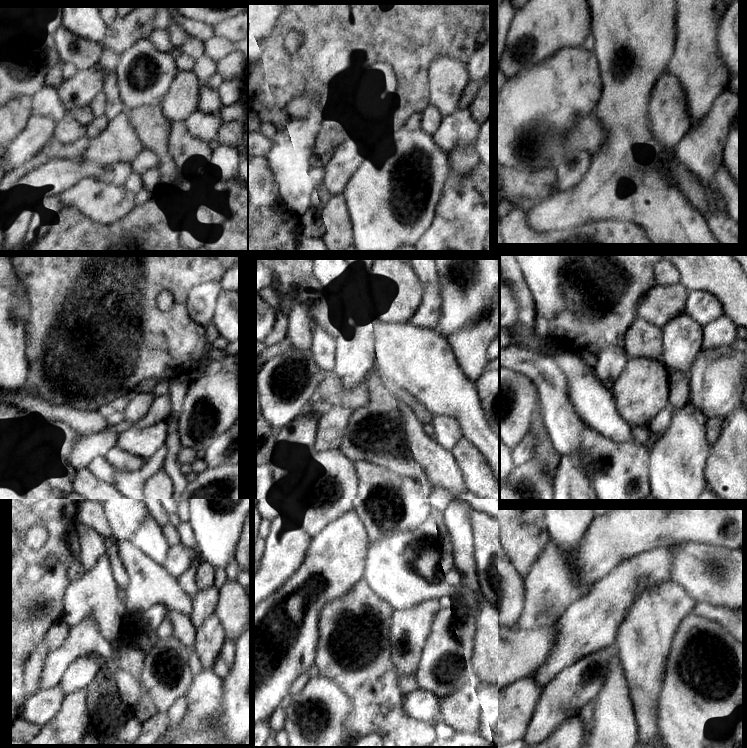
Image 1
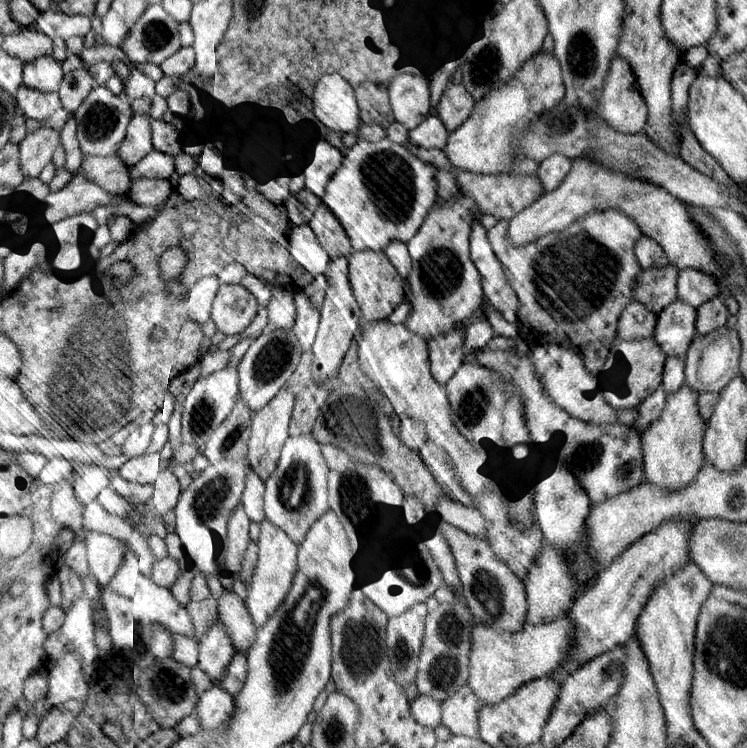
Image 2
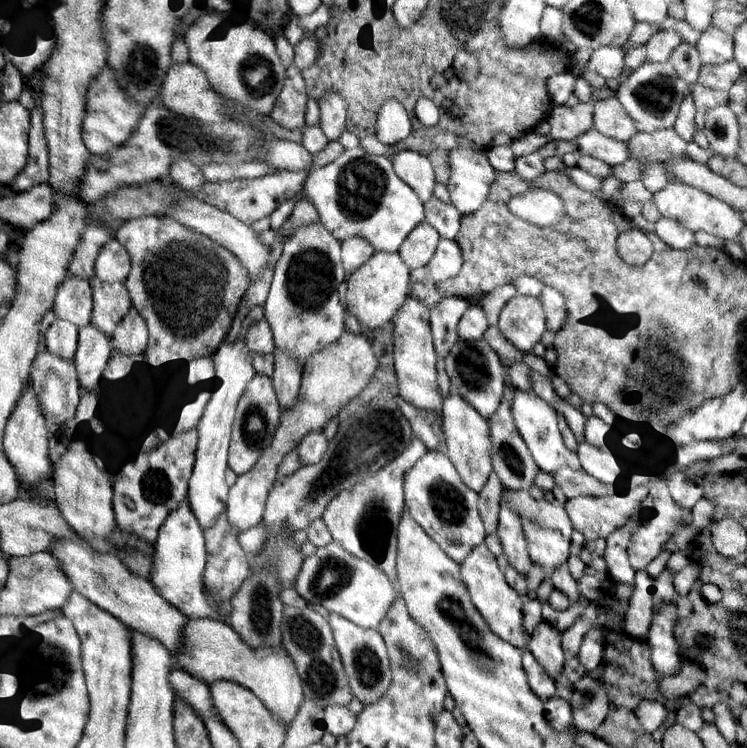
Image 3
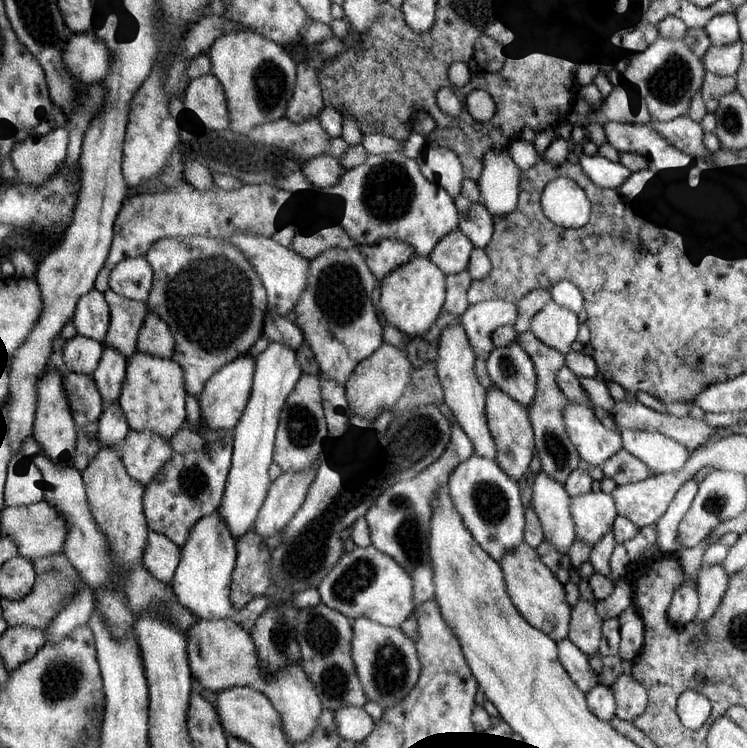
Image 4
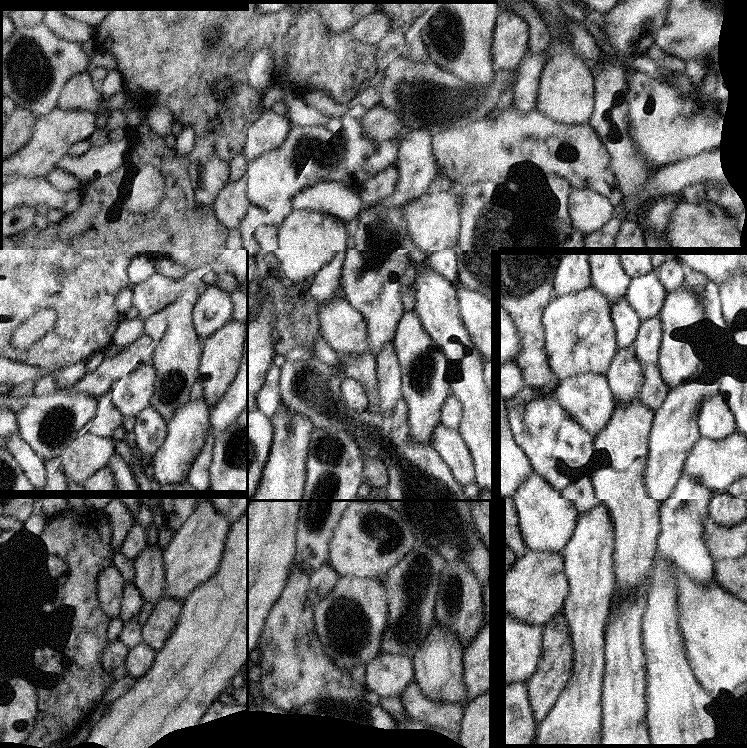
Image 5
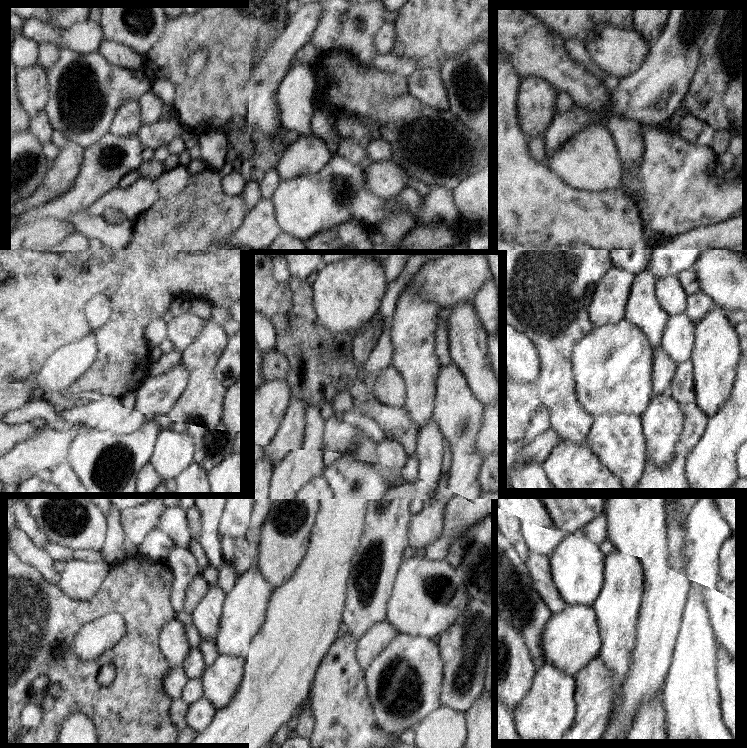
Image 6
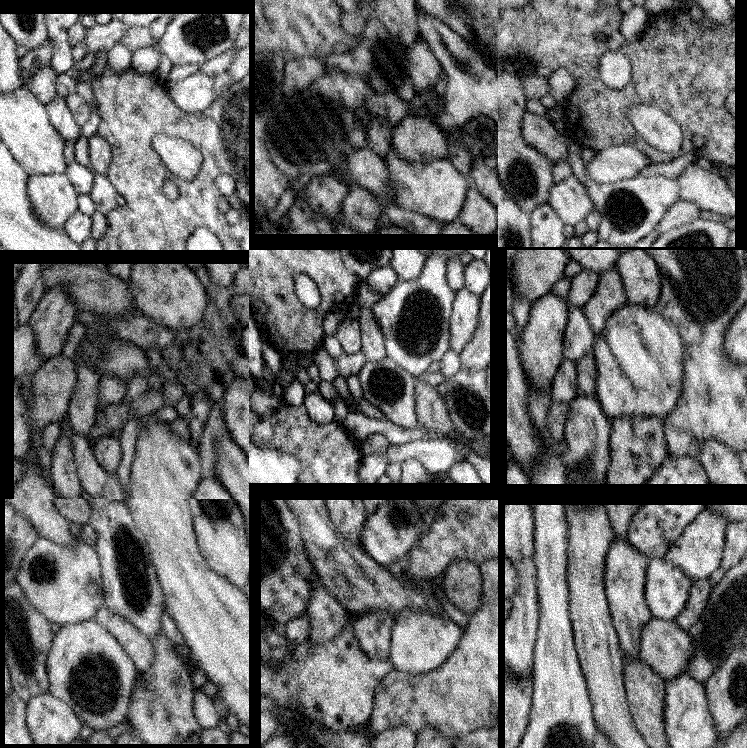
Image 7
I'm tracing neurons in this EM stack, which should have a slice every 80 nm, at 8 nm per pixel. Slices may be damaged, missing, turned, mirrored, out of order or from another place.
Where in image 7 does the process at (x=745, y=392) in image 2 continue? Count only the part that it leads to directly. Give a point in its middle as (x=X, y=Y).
(x=539, y=345)

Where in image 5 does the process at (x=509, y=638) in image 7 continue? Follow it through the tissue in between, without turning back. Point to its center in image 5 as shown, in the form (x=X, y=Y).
(x=683, y=515)

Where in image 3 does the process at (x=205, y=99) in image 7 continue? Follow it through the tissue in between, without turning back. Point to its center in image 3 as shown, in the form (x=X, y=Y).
(x=660, y=640)

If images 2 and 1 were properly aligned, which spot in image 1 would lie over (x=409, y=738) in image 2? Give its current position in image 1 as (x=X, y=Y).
(x=402, y=732)

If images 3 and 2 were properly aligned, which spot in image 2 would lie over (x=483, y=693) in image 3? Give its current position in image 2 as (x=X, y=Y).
(x=296, y=682)

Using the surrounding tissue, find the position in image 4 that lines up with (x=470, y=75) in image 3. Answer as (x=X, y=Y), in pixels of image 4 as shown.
(x=492, y=63)

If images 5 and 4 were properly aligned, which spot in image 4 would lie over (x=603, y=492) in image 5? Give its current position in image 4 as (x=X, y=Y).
(x=138, y=552)

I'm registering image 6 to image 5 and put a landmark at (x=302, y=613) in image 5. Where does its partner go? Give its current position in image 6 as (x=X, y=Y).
(x=354, y=669)

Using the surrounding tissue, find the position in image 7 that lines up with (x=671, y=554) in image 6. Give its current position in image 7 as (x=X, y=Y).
(x=556, y=567)

